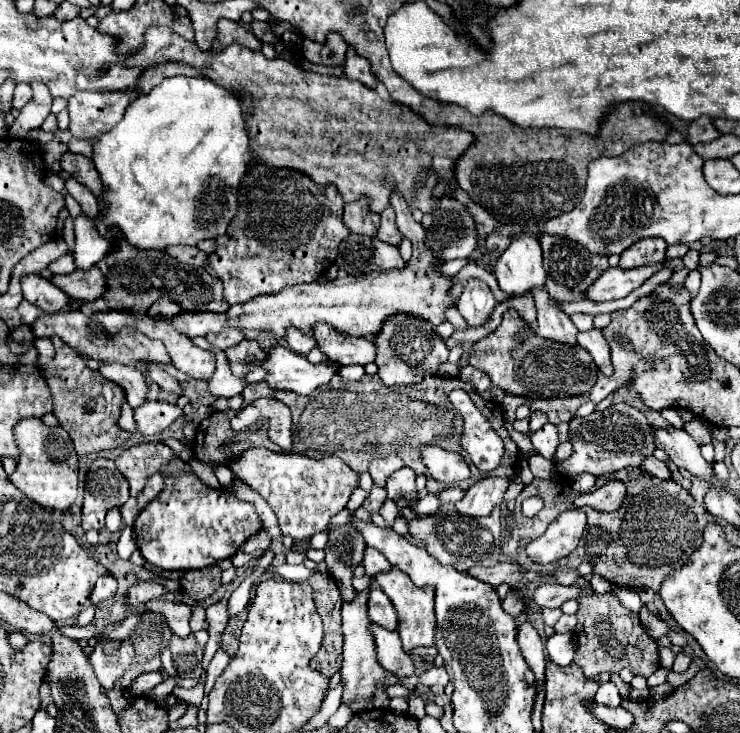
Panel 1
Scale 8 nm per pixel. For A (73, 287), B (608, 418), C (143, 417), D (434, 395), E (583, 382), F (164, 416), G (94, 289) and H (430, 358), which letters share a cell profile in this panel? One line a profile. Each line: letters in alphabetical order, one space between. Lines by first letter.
A G
B
C F
D
E
H

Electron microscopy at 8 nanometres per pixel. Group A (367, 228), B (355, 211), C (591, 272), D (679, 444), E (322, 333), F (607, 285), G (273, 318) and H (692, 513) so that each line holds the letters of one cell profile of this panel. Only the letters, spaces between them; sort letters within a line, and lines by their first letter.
A B
C
D
E
F
G
H

